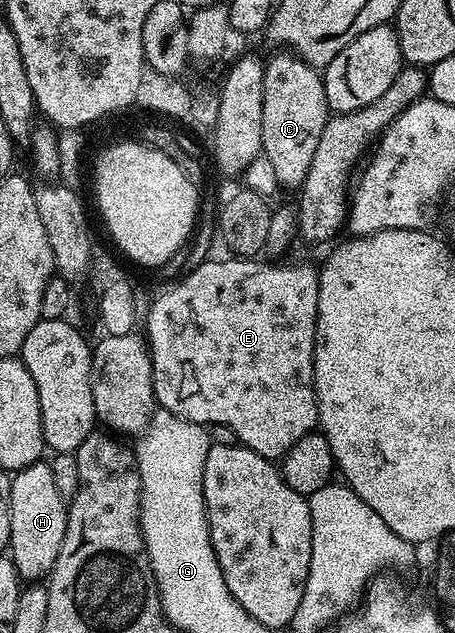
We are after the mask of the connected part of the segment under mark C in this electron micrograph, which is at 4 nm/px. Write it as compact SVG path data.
M281 50L264 63L262 155L269 160L280 187L298 189L308 176L309 165L324 132L330 111L322 75L294 54Z

